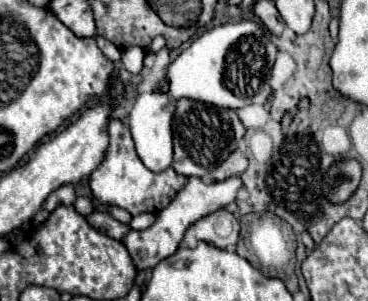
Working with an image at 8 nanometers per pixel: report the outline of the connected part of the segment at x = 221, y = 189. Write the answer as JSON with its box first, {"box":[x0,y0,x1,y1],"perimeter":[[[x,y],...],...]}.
{"box":[123,178,243,270],"perimeter":[[[191,178],[187,182],[187,186],[175,196],[175,200],[157,214],[157,220],[155,220],[153,226],[149,226],[147,230],[141,230],[141,232],[139,230],[131,230],[123,238],[123,244],[129,250],[135,266],[139,270],[151,270],[155,264],[159,264],[161,260],[169,258],[179,248],[185,230],[193,222],[197,222],[199,218],[203,218],[203,216],[207,216],[207,214],[211,214],[215,210],[221,210],[227,204],[231,204],[237,198],[237,192],[239,192],[241,186],[243,186],[241,178],[229,178],[229,180],[213,182],[213,184],[205,184],[201,178]]]}

